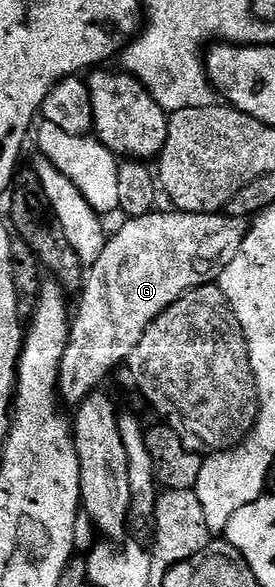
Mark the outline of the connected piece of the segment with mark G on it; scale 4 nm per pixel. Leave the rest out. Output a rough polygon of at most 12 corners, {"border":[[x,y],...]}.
{"border":[[125,219],[87,265],[60,363],[79,405],[250,224]]}

